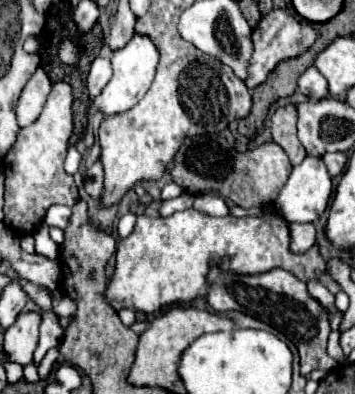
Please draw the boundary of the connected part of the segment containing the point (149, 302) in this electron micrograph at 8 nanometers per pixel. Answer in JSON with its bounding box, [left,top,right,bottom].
[106,208,326,314]

